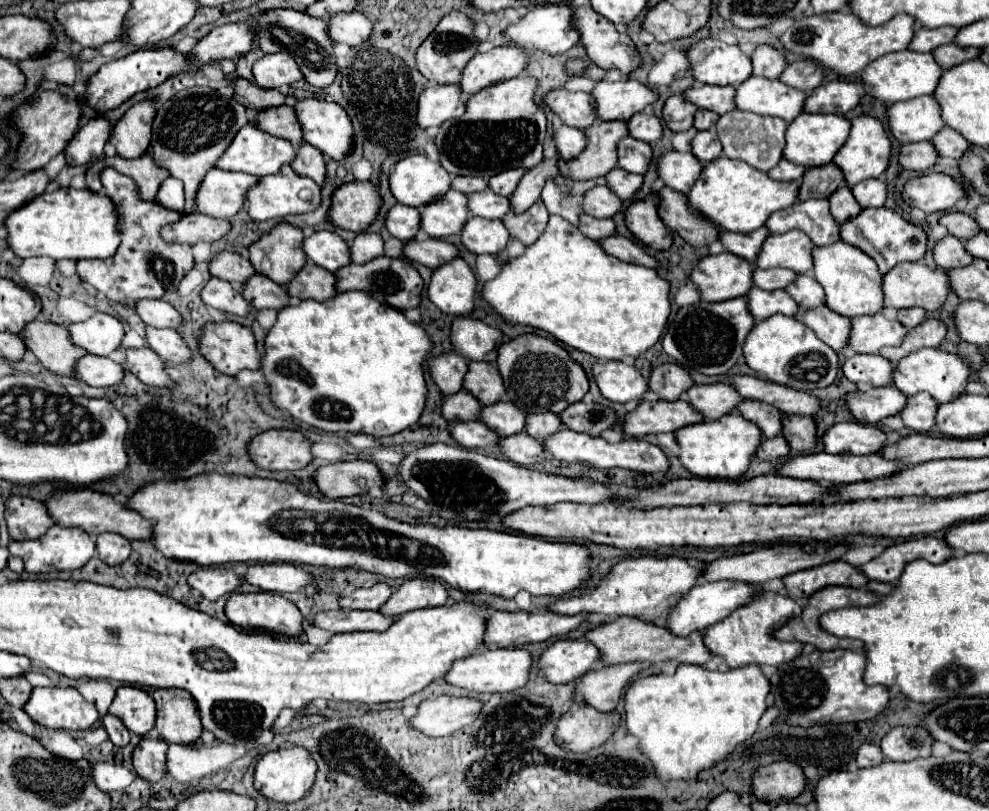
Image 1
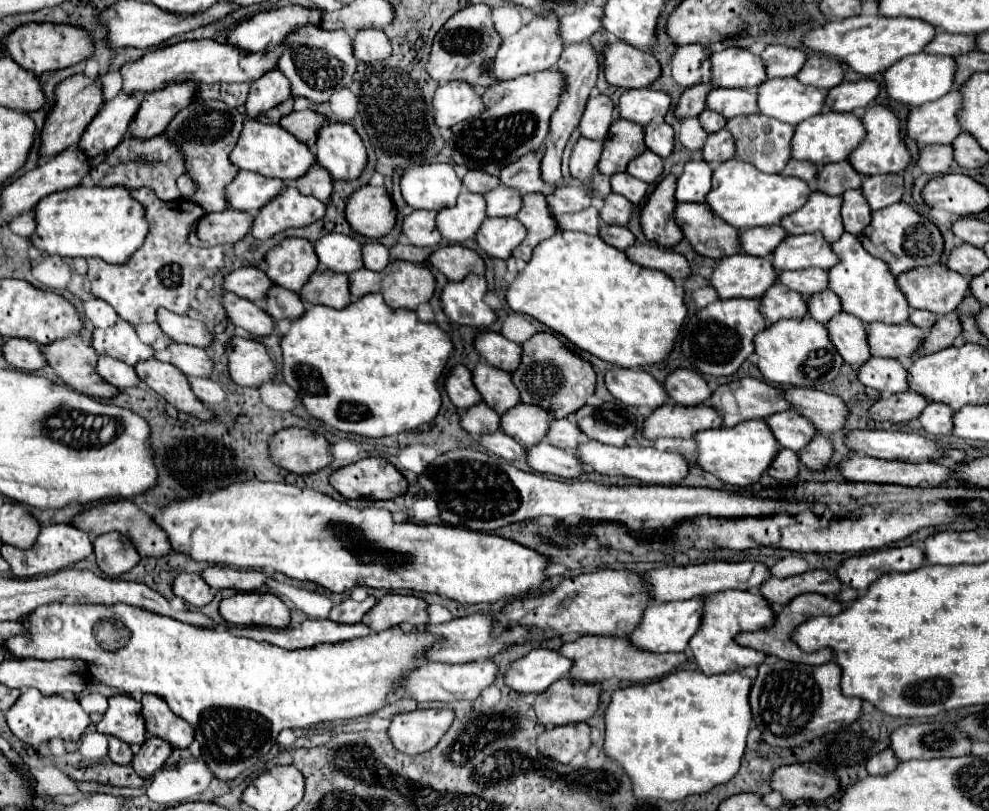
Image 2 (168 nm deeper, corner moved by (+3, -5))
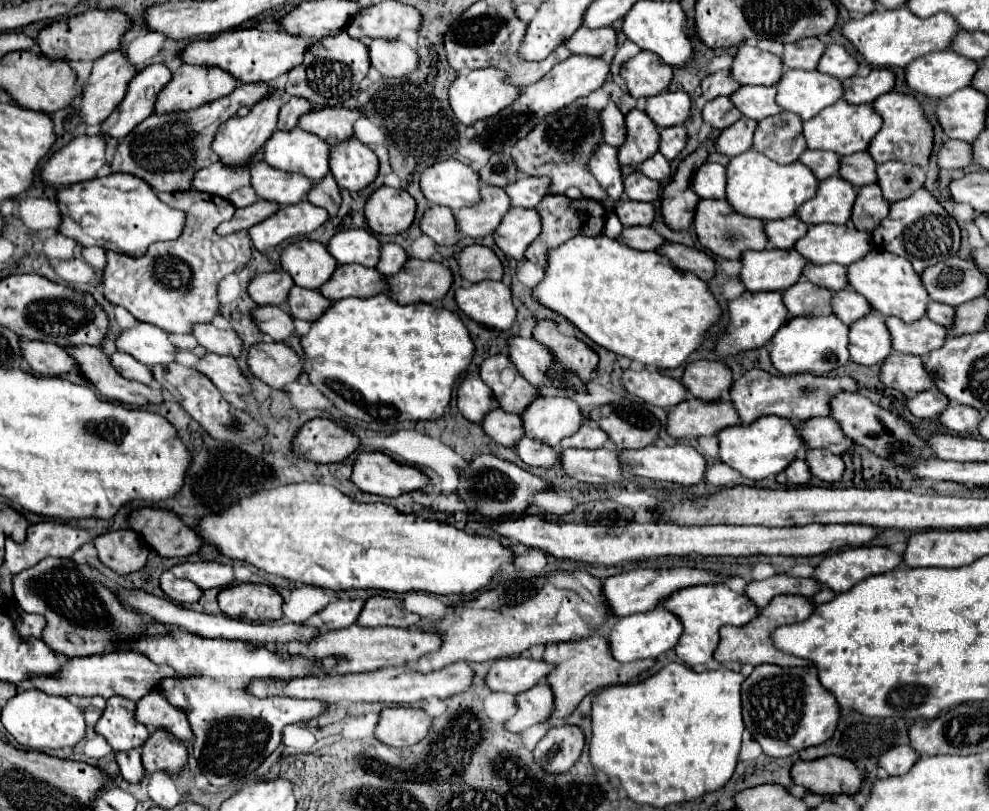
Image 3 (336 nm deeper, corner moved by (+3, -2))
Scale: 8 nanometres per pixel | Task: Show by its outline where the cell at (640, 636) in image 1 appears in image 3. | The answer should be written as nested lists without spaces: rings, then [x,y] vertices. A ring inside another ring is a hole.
[[[589,636],[585,640],[577,640],[577,642],[555,642],[555,644],[549,644],[545,648],[545,654],[543,658],[547,662],[553,662],[555,664],[555,670],[553,674],[549,674],[547,682],[549,686],[553,688],[553,694],[555,694],[555,710],[553,710],[553,718],[555,716],[567,716],[571,714],[577,704],[591,692],[599,690],[599,688],[605,688],[605,686],[613,686],[613,684],[629,684],[631,680],[635,680],[641,672],[649,670],[655,660],[649,658],[649,660],[633,660],[633,662],[617,662],[611,654],[611,646],[607,642],[607,638],[601,638],[601,636]]]

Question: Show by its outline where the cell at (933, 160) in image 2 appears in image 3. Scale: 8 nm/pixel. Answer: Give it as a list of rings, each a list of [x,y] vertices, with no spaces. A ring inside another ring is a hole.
[[[947,140],[937,152],[939,168],[965,168],[971,162],[971,144],[961,140]]]

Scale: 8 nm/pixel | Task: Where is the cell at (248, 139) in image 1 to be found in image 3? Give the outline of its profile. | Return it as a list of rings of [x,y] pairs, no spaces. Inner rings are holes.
[[[301,128],[275,130],[263,148],[263,162],[283,172],[303,174],[313,182],[329,172],[327,158],[329,146]]]

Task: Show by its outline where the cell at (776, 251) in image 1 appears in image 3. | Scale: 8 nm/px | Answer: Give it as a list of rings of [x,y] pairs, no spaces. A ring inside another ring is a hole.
[[[815,224],[809,226],[807,234],[793,246],[809,264],[829,264],[837,262],[849,266],[855,260],[841,258],[863,258],[873,246],[869,234],[859,230],[849,230],[835,224]]]

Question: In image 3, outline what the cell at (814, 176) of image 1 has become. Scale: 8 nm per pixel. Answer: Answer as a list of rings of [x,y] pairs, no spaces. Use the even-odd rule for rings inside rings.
[[[855,152],[839,160],[839,176],[847,180],[853,188],[873,184],[877,180],[875,162],[867,152]]]

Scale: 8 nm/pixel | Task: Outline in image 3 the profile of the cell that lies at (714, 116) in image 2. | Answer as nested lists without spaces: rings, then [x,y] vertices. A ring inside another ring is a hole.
[[[721,96],[721,98],[715,98],[715,100],[707,102],[703,112],[701,112],[701,116],[713,128],[723,130],[723,128],[731,126],[733,122],[737,122],[741,118],[741,112],[729,102],[729,98]]]

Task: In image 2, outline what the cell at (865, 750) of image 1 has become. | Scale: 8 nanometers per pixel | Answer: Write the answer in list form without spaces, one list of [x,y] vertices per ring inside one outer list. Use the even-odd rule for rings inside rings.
[[[885,749],[883,753],[879,753],[867,761],[867,771],[869,771],[869,775],[887,775],[893,769],[897,769],[897,765],[899,765],[899,761],[897,761],[893,749]]]

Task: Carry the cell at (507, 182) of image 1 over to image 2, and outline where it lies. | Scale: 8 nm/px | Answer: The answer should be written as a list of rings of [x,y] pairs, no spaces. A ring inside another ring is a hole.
[[[543,149],[519,157],[513,165],[501,169],[501,183],[507,187],[517,187],[521,195],[525,193],[543,193],[545,197],[551,195],[557,189],[557,185],[549,185],[541,181],[541,157],[543,157]]]

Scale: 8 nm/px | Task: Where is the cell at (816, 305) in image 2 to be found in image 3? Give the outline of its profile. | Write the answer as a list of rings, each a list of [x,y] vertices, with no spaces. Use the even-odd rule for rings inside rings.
[[[849,288],[835,292],[831,306],[833,306],[833,314],[845,324],[851,324],[857,318],[871,312],[869,306],[865,306],[865,298],[861,298],[861,294],[857,294],[855,290],[849,290]]]

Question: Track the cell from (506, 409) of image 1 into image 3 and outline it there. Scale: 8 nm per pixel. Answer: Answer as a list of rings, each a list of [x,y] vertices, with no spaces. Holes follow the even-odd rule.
[[[539,396],[521,412],[525,436],[557,448],[567,434],[577,432],[583,416],[569,396]]]

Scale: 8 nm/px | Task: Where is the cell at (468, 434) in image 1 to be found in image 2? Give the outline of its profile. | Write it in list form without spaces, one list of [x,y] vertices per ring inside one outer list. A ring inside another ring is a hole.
[[[497,431],[497,433],[489,433],[489,435],[481,435],[479,437],[481,445],[487,447],[491,453],[503,457],[505,461],[525,461],[525,453],[527,449],[523,445],[519,445],[513,437]]]

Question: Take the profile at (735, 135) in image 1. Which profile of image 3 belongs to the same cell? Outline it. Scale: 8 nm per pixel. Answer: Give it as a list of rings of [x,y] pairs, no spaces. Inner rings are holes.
[[[781,112],[757,122],[753,150],[765,154],[769,160],[791,164],[805,148],[807,144],[801,130],[801,118],[797,118],[797,114]]]

